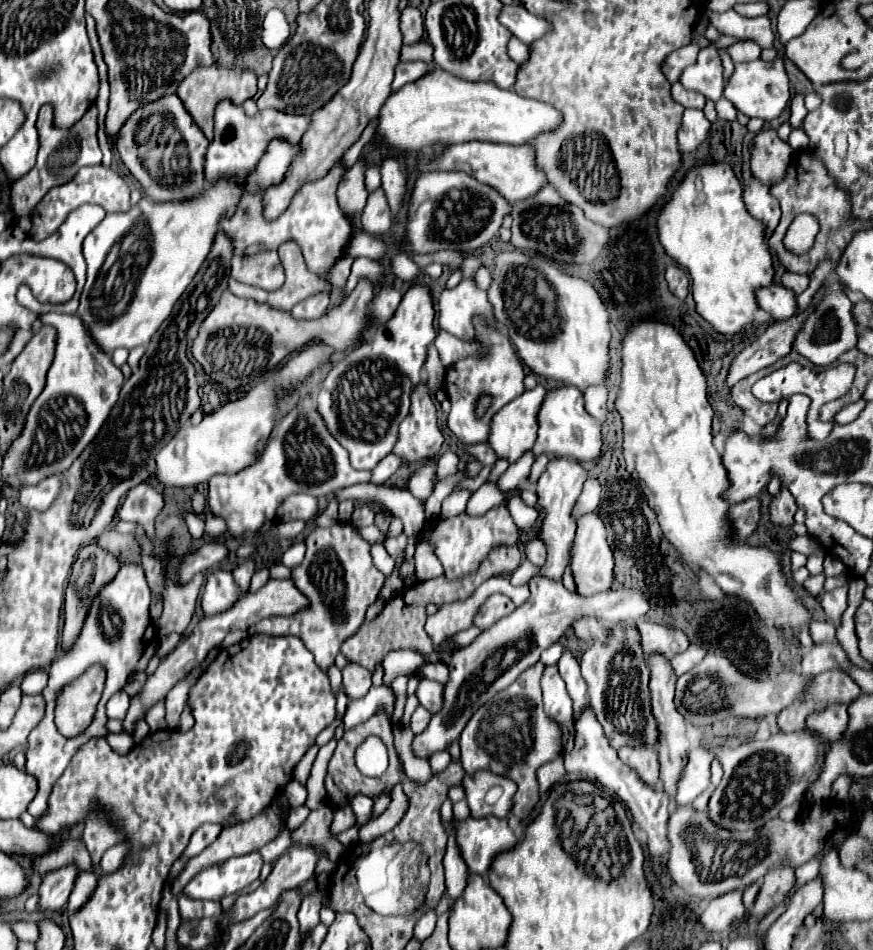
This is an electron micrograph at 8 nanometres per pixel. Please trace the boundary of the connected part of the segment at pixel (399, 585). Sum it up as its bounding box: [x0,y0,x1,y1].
[379,554,403,603]

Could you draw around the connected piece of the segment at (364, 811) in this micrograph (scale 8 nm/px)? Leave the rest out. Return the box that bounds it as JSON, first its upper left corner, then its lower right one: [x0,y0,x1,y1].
[350,793,373,828]

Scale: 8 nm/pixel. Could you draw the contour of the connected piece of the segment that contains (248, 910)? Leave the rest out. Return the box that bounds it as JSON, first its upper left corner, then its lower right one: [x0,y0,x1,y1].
[220,845,320,929]

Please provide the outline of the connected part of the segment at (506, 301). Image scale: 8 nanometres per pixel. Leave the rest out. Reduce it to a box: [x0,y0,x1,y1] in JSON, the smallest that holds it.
[488,251,608,391]

